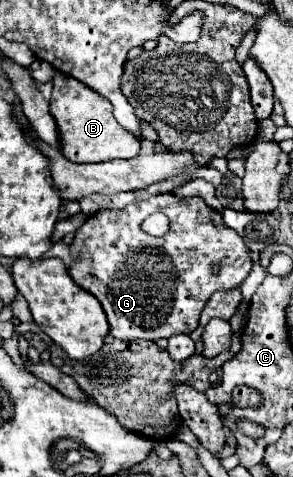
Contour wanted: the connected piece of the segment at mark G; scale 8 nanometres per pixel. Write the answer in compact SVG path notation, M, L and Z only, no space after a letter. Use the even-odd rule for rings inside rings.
M175 194L137 200L123 210L97 210L85 220L71 242L71 256L75 258L77 254L81 254L83 260L69 264L71 278L101 302L111 326L111 336L121 340L157 340L175 334L191 334L199 326L199 316L209 296L217 290L237 288L253 266L249 248L245 248L245 242L237 232L225 226L221 212L209 208L201 198L183 200ZM153 212L163 212L171 220L169 232L161 238L141 230L143 220ZM215 266L219 266L217 274L213 272Z

